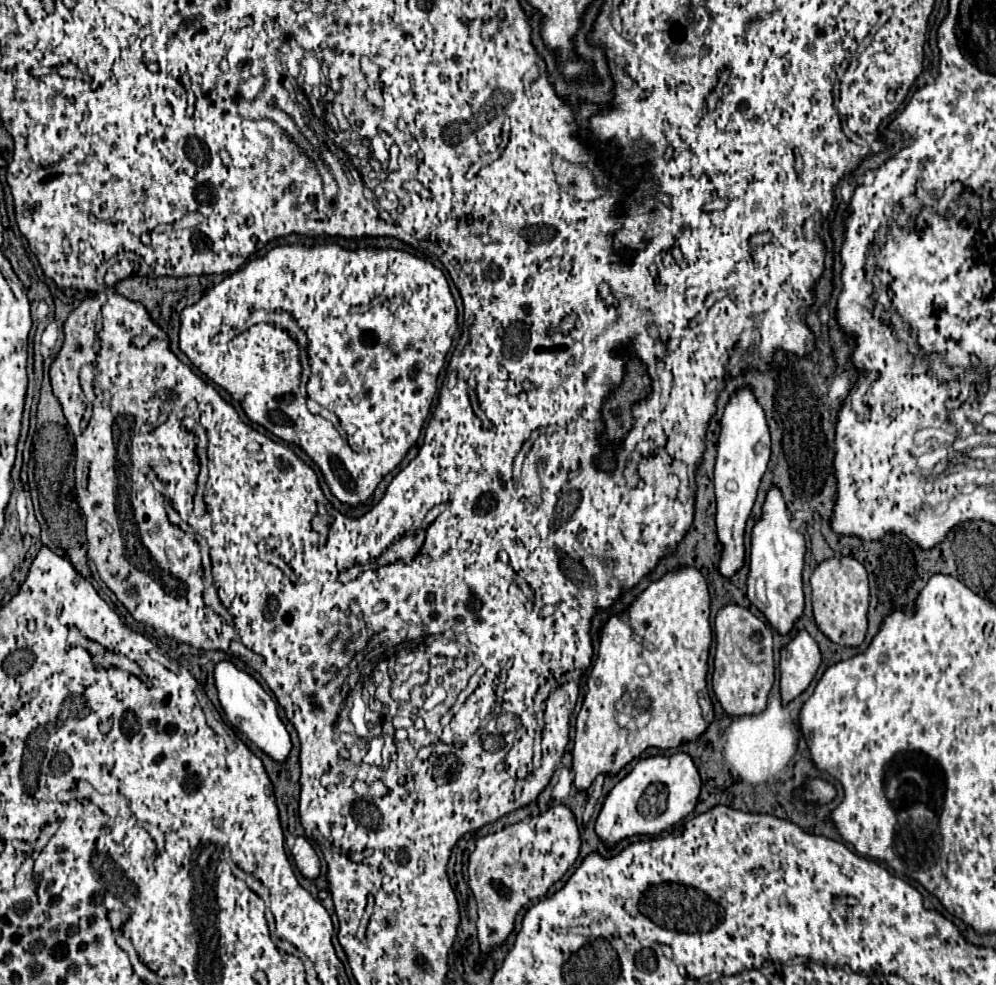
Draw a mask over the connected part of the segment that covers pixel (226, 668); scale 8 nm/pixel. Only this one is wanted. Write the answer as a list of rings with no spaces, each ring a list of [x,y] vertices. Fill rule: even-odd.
[[[220,661],[216,663],[214,669],[214,681],[216,681],[216,689],[218,689],[218,697],[220,697],[220,705],[224,709],[224,713],[228,715],[230,723],[236,725],[250,741],[254,741],[264,753],[268,753],[272,759],[276,761],[284,761],[290,753],[290,735],[284,727],[284,723],[278,717],[278,709],[276,703],[272,701],[272,697],[262,689],[262,685],[248,675],[246,671],[238,669],[232,661]]]

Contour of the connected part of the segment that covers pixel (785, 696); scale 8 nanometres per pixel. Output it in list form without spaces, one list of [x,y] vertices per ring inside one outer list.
[[[798,631],[788,645],[780,649],[780,693],[782,703],[798,697],[814,679],[820,667],[820,651],[808,631]]]

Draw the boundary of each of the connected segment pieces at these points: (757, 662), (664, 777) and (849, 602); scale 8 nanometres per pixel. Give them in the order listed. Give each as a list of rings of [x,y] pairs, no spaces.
[[[724,605],[714,621],[716,655],[712,689],[728,715],[756,715],[766,709],[766,697],[774,683],[772,630],[754,613],[740,605]]]
[[[678,751],[674,755],[654,755],[640,759],[634,769],[606,795],[602,811],[596,819],[596,833],[608,847],[636,833],[656,835],[664,829],[670,829],[682,817],[690,815],[696,807],[698,793],[700,775],[690,755]]]
[[[836,555],[828,561],[822,561],[814,569],[810,583],[812,583],[814,619],[816,625],[822,629],[822,633],[838,645],[858,647],[866,635],[866,613],[868,613],[870,599],[866,569],[856,559]]]

